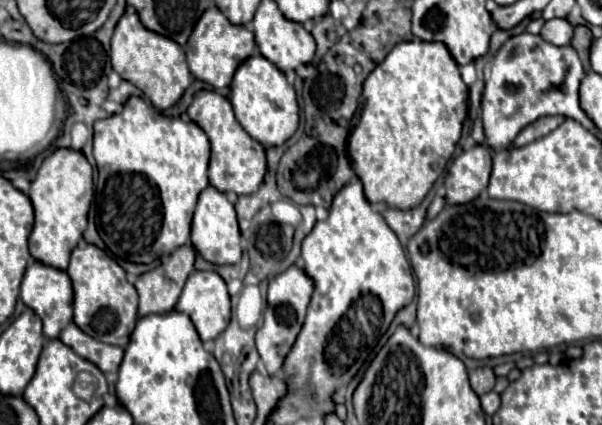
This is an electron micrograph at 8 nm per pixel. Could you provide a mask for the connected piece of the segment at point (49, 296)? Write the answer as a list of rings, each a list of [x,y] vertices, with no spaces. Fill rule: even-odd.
[[[38,260],[30,262],[22,280],[20,298],[42,318],[46,338],[56,338],[58,332],[72,320],[72,280],[64,270],[42,264]]]

